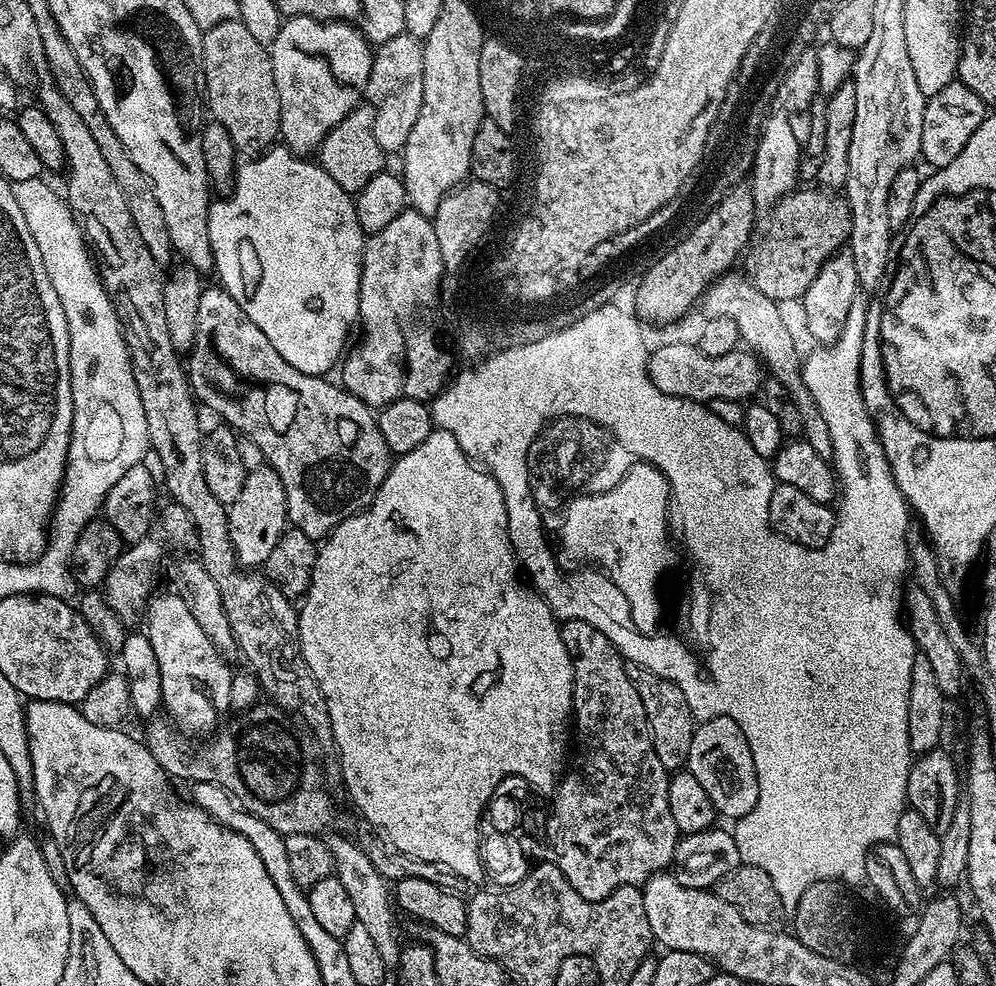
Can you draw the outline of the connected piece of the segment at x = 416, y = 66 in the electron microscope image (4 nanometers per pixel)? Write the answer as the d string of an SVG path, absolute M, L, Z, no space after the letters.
M407 34L390 38L390 42L379 45L373 51L370 78L364 87L363 99L374 110L374 138L385 154L399 153L404 147L414 122L418 122L418 110L422 110L422 74L424 73L424 45Z

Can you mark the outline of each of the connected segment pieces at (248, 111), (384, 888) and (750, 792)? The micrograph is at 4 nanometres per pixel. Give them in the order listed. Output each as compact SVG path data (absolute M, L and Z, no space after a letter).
M239 18L218 22L218 26L207 29L203 33L202 54L200 61L204 67L204 95L206 108L211 119L220 124L230 134L230 142L234 142L237 153L244 158L261 156L277 143L280 134L280 103L278 102L278 86L274 82L274 70L269 49Z
M332 836L327 837L326 843L336 863L334 874L340 879L342 886L346 886L350 902L354 902L356 923L369 932L384 965L390 970L395 969L400 963L402 943L400 944L400 936L396 933L398 912L394 907L394 896L390 891L389 881L385 880L382 874L378 874L378 870L374 870L374 862L366 858L364 851L356 845L355 839Z
M715 716L697 723L686 763L686 771L698 778L710 802L714 802L717 813L721 817L729 816L732 822L750 814L754 802L758 802L758 774L754 770L754 754L750 754L750 742L744 730L729 716Z

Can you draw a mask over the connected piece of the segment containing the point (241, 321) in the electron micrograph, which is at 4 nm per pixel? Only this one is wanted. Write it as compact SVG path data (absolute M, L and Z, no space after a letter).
M205 287L204 293L200 296L196 337L193 340L191 351L186 356L186 375L188 377L188 384L192 388L193 397L203 407L205 404L210 411L217 412L224 419L221 421L227 427L235 430L243 439L253 440L258 446L258 450L262 450L267 467L274 469L278 474L278 478L282 478L282 486L286 490L288 518L291 527L302 530L302 534L306 534L311 540L317 542L323 541L346 518L356 516L359 512L364 511L371 504L372 499L376 497L376 493L380 491L382 482L388 476L388 471L392 468L394 454L386 446L386 438L382 438L382 430L378 423L377 413L366 405L355 391L349 390L339 383L336 383L337 385L331 384L328 378L324 376L311 376L305 372L294 370L294 366L290 366L290 362L286 362L286 358L282 358L282 354L278 354L278 350L274 350L274 346L270 346L270 338L266 338L266 334L262 334L262 330L258 330L258 326L254 326L254 322L250 322L250 318L242 310L242 306L238 306L238 302L234 302L234 298L230 298L230 294L222 287Z

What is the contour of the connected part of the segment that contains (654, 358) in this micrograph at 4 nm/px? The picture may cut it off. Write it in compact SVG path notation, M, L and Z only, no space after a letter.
M695 343L664 344L661 348L653 347L648 354L648 377L662 394L686 398L697 402L709 402L714 399L730 399L748 402L761 391L762 364L755 355L745 350L722 354L722 358L710 358L702 354Z

